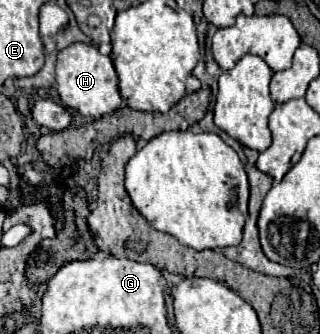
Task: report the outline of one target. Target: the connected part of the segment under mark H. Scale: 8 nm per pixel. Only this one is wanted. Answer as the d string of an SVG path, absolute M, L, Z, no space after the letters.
M73 43L57 55L57 91L63 105L75 109L83 117L99 119L119 109L121 93L119 79L111 57L105 57L89 43Z

